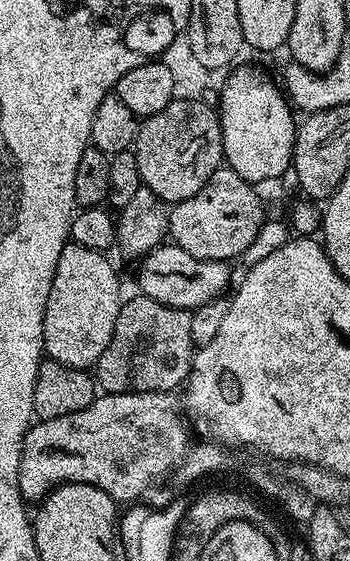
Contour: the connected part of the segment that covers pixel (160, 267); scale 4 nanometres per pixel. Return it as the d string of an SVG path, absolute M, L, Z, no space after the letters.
M166 242L152 249L149 254L141 257L139 264L142 265L138 268L137 291L164 306L193 310L204 306L210 300L219 299L223 295L222 291L231 287L229 263L192 258L188 250L173 242Z

